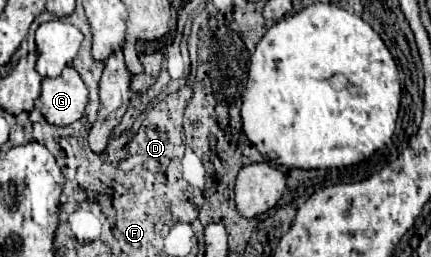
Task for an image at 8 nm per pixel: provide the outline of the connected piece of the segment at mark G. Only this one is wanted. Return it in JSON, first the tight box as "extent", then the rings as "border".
{"extent":[37,66,87,126],"border":[[[67,66],[59,78],[43,78],[37,108],[49,124],[67,126],[83,116],[87,102],[87,86],[79,72]]]}

